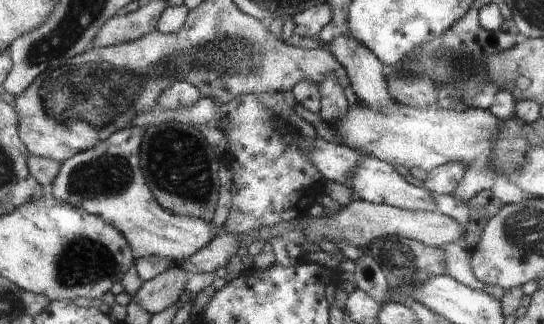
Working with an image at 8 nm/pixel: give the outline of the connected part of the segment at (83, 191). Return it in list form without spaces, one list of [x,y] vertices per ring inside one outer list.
[[[130,126],[113,134],[112,138],[101,142],[92,150],[78,153],[75,157],[63,163],[60,176],[53,186],[54,195],[58,201],[67,202],[91,212],[93,215],[104,217],[106,222],[112,223],[118,230],[127,235],[135,250],[136,258],[162,257],[176,265],[185,265],[194,254],[206,247],[216,235],[213,223],[201,218],[188,215],[177,215],[160,206],[157,199],[146,184],[140,164],[140,145],[147,127]]]

